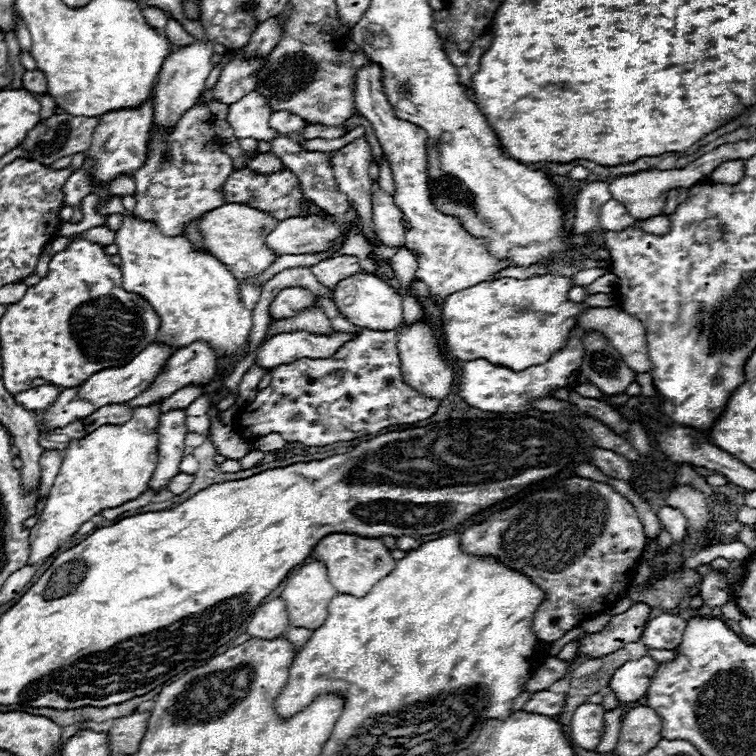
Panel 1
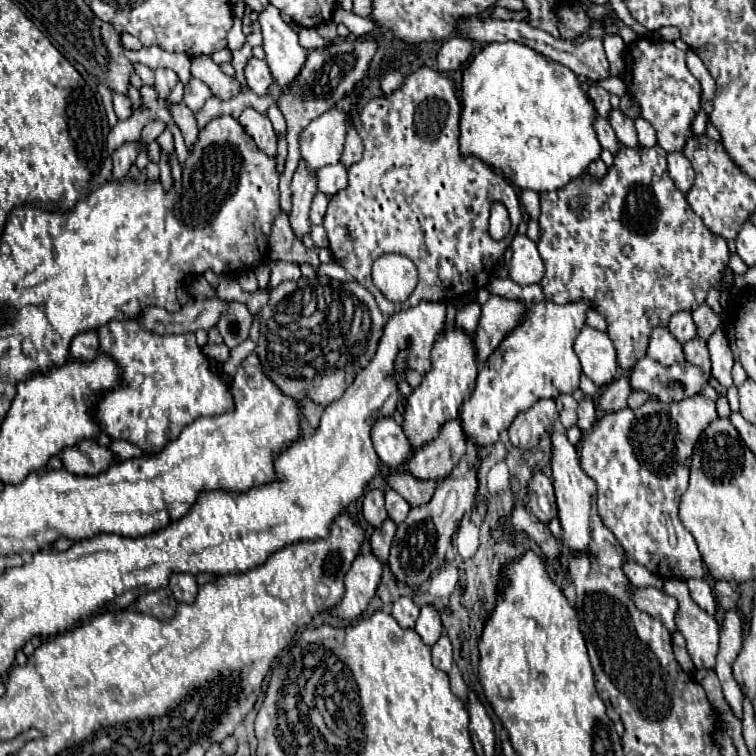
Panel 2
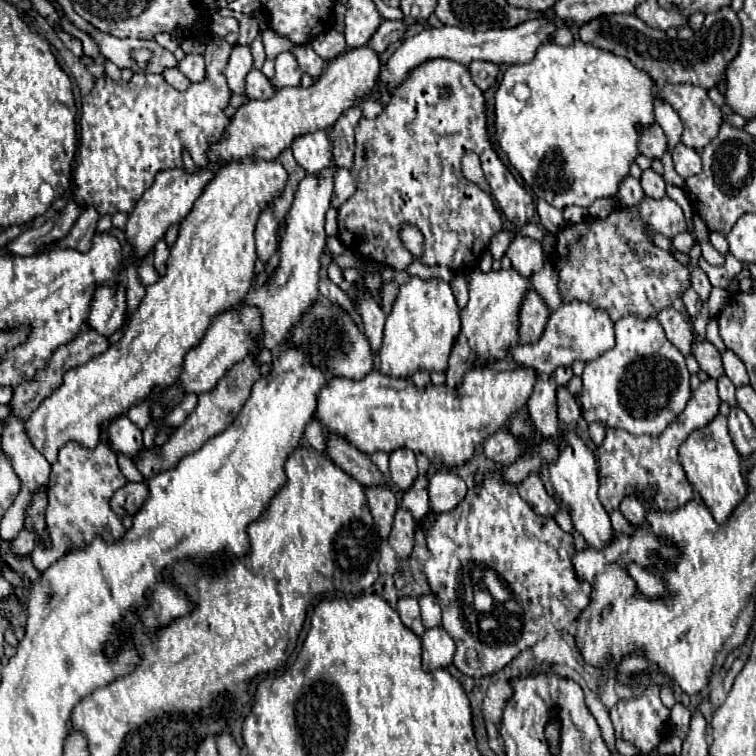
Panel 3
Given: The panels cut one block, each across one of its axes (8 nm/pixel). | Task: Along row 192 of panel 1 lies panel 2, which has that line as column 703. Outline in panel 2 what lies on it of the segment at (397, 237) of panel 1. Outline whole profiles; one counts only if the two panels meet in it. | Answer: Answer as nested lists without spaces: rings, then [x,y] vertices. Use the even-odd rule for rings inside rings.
[[[644,356],[632,368],[632,388],[646,390],[660,402],[678,402],[700,394],[708,384],[710,374],[702,372],[694,364],[682,362],[674,366],[660,366],[652,358]]]

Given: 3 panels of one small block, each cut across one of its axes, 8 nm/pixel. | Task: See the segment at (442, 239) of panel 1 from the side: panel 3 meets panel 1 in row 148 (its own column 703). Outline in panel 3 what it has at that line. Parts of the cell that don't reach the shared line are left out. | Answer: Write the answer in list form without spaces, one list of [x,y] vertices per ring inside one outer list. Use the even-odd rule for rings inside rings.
[[[716,380],[702,382],[694,392],[686,406],[686,410],[660,434],[660,436],[634,436],[620,428],[606,428],[606,438],[600,444],[598,458],[598,472],[600,472],[600,502],[602,506],[612,512],[620,508],[620,502],[626,496],[638,496],[646,488],[654,488],[652,506],[662,512],[672,512],[692,500],[692,484],[688,482],[680,462],[678,462],[678,448],[682,442],[696,430],[704,428],[716,414],[718,414],[720,398],[716,390]]]

